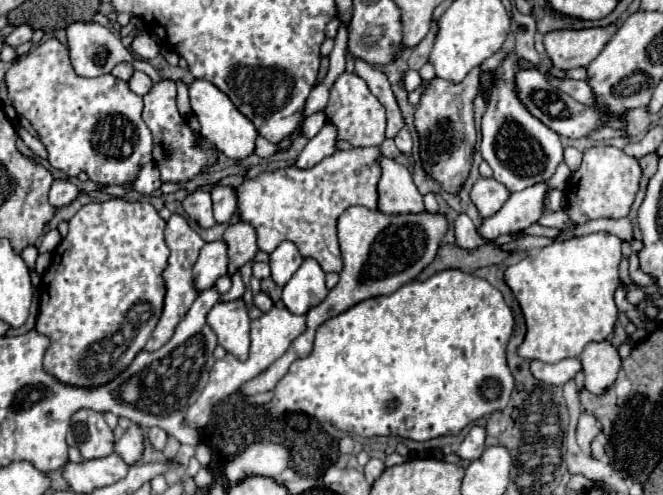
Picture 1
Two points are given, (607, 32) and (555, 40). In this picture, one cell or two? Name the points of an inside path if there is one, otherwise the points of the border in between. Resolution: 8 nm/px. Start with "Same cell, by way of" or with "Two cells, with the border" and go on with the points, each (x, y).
Same cell, by way of (589, 47)

